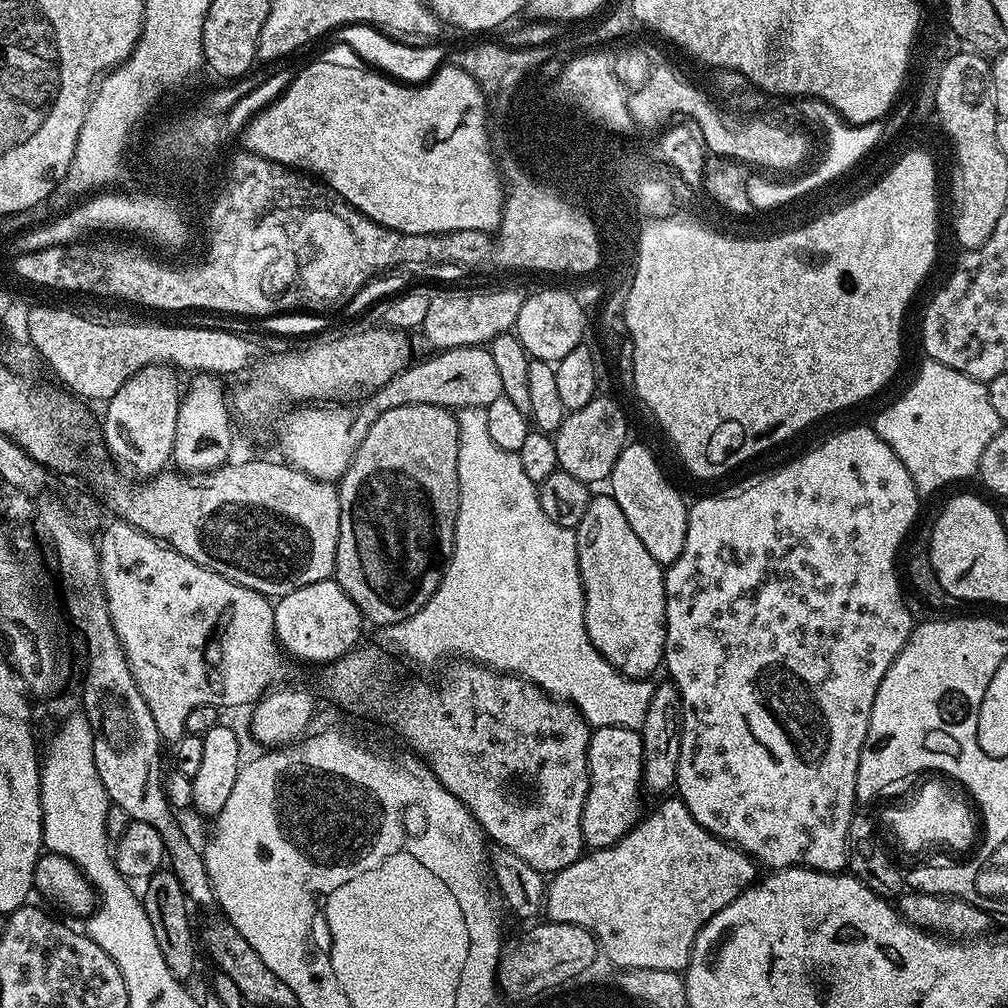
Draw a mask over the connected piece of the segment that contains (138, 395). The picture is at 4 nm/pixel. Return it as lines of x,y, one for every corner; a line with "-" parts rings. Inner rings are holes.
149,364
125,380
116,395
106,402
100,434
117,469
127,477
147,479
163,471
171,461
177,411
180,409
180,385
171,365

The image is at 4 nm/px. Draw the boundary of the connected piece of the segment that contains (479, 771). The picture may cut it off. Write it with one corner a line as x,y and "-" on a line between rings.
355,646
338,657
337,660
332,661
331,664
323,665
324,692
338,707
345,708
348,712
357,712
360,716
377,716
378,719
393,724
396,727
397,734
412,747
409,749
428,765
428,769
436,775
440,785
446,790
450,790
450,794
454,794
454,798
458,798
468,807
469,814
480,825
480,831
493,845
516,854
527,865
532,866
534,870
541,874
561,872
563,868
570,866
575,860
579,860
586,848
580,822
586,794
588,793
588,737
590,735
590,725
584,720
584,715
576,709
576,705
569,704
563,698
549,696
548,693
543,692
539,686
532,684
529,680
503,672
493,672
491,668
467,658
460,658
452,663
456,664
450,665
437,678
436,684
427,684
424,680
416,680
413,684
402,685
401,688
391,688
387,684
388,668
384,665
383,654
376,648

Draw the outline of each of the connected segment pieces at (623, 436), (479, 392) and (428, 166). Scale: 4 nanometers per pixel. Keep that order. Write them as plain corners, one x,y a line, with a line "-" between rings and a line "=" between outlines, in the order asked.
597,394
590,402
586,402
586,406
568,412
554,433
559,471
589,486
595,486
599,480
607,481
611,477
618,454
630,440
628,420
623,410
604,395
608,394
=
487,347
445,348
432,354
429,360
419,360
394,374
390,382
371,393
367,397
367,411
379,414
394,410
394,406
411,404
429,404
449,410
488,408
496,398
503,396
501,377
=
328,58
328,60
320,60
317,64
308,64
304,69
297,71
293,78
293,82
289,85
288,89
284,93
282,93
272,104
269,104
268,107
263,108
262,111
257,113
248,123
247,128
244,129
242,133
242,141
244,140
243,147
247,149
247,151
252,152
256,156
261,156
262,158
266,158
267,160
274,161
275,164
284,164
288,168
295,168
297,170
303,170
305,173
311,174
313,177
319,178
323,183
327,184
329,188
333,188
338,195
340,195
351,208
357,208
363,216
369,216
371,220
374,222
378,222
382,226
386,226
390,230
398,230
399,232
405,232
406,234
414,234
415,236
433,236
434,234
438,234
439,232
461,232
462,230
474,230
475,232
486,232
489,234
495,233
496,229
500,226
500,219
502,218
502,214
504,213
504,185
501,183
501,178
498,175
497,164
493,157
492,153
492,145
489,143
489,114
488,109
486,107
486,101
484,98
484,92
476,84
474,78
470,76
470,74
466,73
464,70
460,68
456,68
455,65
451,63
445,63
441,66
427,81
424,83
417,83
415,86
410,89
410,114
412,114
412,118
414,120
420,120
420,124
418,126
410,126
410,128
414,128
414,132
408,132
408,134
402,134
402,136
398,136
398,134
388,134
388,130
390,128
374,128
374,120
368,116
368,112
366,112
366,108
364,108
364,98
360,98
360,94
352,94
350,90
346,90
346,86
342,86
340,84
340,70
346,70
346,72
350,72
350,74
364,74
364,72
352,72
352,68
339,68
336,65
335,59

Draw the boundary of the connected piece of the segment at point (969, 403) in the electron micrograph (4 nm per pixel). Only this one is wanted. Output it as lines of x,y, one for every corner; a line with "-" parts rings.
925,359
923,363
917,370
912,385
889,408
882,409
874,421
875,430
882,442
886,442
886,446
890,446
894,454
898,454
902,466
906,466
910,478
921,493
944,488
967,476
975,477
982,450
990,446
990,438
994,438
994,434
998,434
1002,427
994,406
990,406
990,394
985,381
970,378
958,370
950,370
950,366
942,366
942,362

